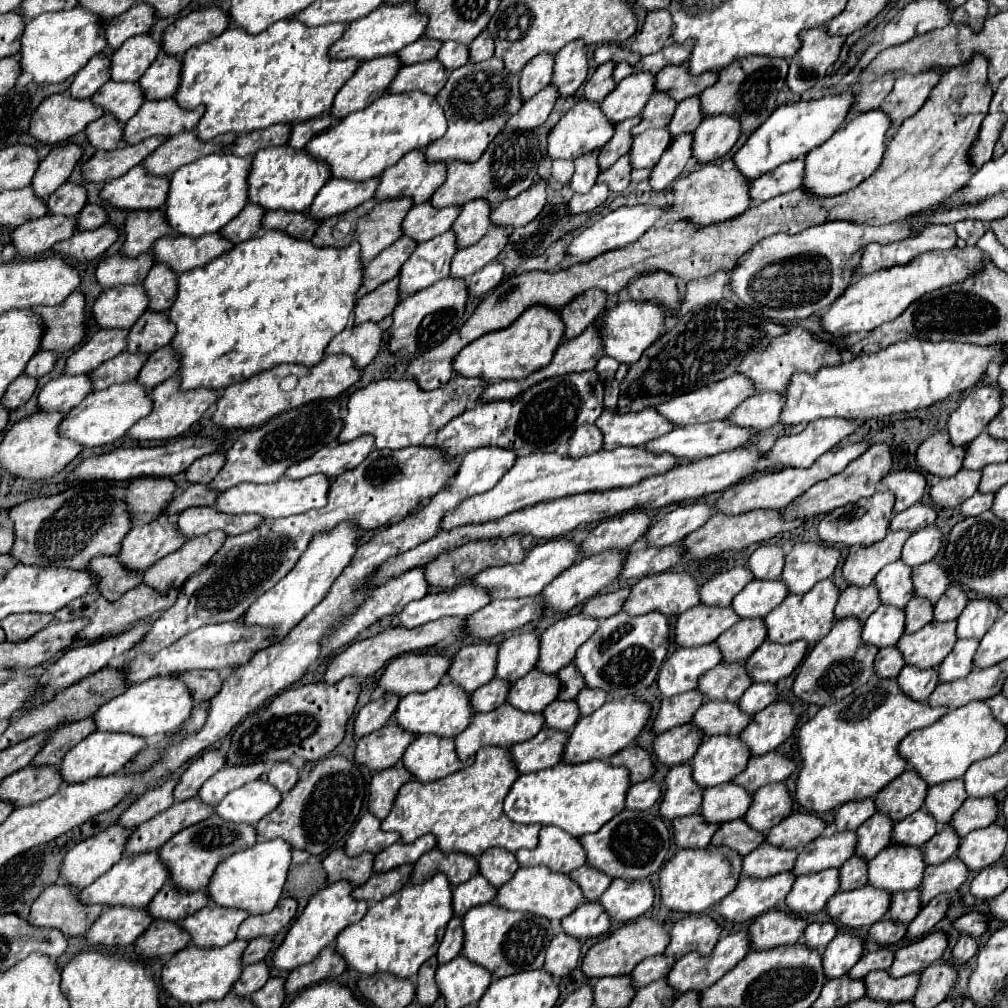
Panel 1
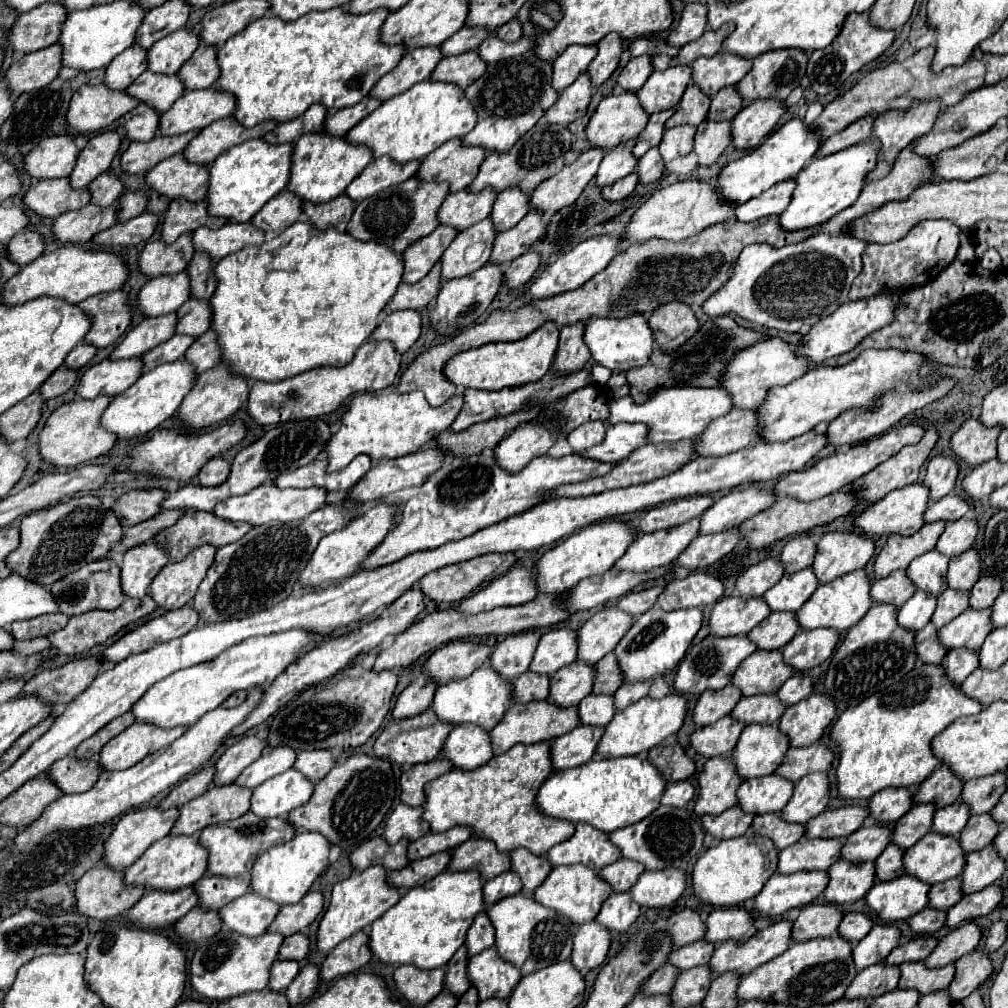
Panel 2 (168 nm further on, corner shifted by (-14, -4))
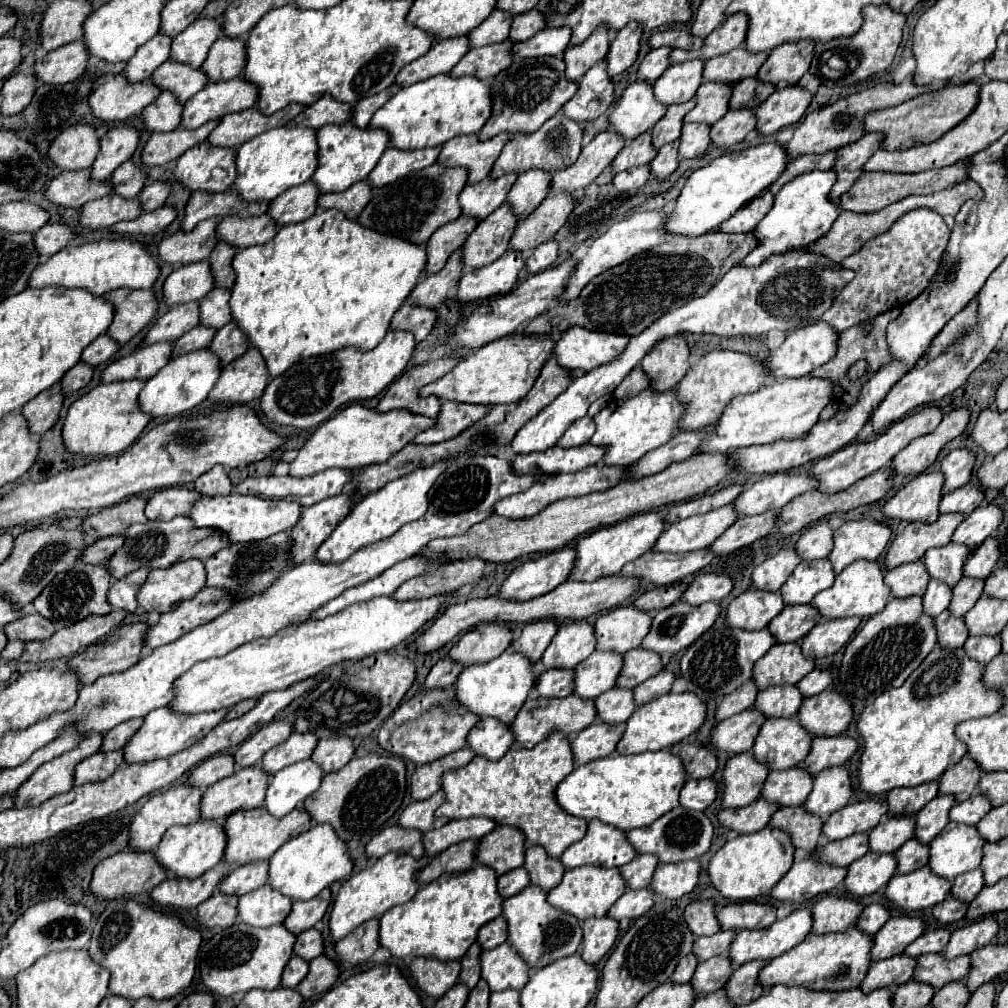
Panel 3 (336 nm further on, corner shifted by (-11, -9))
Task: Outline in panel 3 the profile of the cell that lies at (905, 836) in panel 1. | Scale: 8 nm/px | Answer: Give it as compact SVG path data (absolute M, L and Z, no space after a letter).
M976 793L976 795L972 795L972 799L966 799L964 803L958 803L956 807L952 807L950 819L958 821L958 823L976 825L990 809L992 809L992 801L986 795Z

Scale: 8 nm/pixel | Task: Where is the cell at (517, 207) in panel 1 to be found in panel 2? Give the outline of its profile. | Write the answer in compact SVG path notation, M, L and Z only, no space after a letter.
M589 148L571 166L563 168L555 178L549 178L531 194L531 208L539 208L543 214L555 214L563 206L575 202L589 180L597 174L603 156L605 154L599 148Z

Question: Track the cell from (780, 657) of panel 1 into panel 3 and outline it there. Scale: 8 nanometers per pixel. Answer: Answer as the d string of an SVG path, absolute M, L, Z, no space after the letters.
M828 619L820 621L804 639L802 639L802 651L810 657L828 657L836 653L840 647L844 647L862 619Z

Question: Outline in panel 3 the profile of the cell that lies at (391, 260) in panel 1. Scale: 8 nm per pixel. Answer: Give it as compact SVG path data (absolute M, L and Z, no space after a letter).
M460 215L456 221L440 227L426 243L428 249L426 273L438 273L446 265L448 257L464 245L464 239L468 239L468 235L476 229L476 223L480 223L480 219Z

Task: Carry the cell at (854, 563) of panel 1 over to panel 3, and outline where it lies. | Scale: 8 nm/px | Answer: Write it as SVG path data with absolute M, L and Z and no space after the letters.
M948 513L940 515L934 523L908 523L890 545L886 553L886 567L894 569L898 565L912 563L922 559L928 549L950 543L960 521L964 521L964 515Z

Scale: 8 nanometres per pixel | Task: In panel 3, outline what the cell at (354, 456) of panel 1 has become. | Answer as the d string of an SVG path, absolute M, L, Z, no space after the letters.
M328 469L320 475L310 475L310 479L296 479L296 477L248 477L238 483L238 493L250 493L256 497L266 499L286 499L294 501L302 507L310 507L328 499L332 495L340 495L344 485L348 483L352 471L342 469Z

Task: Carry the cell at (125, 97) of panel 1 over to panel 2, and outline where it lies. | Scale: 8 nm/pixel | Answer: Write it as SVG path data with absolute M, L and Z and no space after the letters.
M143 72L125 90L125 94L129 94L131 98L137 98L143 104L153 106L153 110L157 110L159 114L163 114L183 94L183 90L185 88L183 88L181 80L175 74L173 76L165 76L165 74Z

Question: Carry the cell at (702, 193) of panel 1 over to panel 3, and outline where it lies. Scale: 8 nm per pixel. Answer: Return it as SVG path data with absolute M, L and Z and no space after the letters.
M648 211L648 213L634 213L632 217L622 219L620 223L614 223L602 237L598 237L598 239L590 245L588 253L586 253L582 259L578 259L576 271L572 273L572 279L568 279L568 287L564 289L564 295L560 295L560 301L576 299L576 295L580 295L582 287L584 287L592 277L596 277L596 275L608 271L608 269L612 269L612 267L624 263L624 261L628 261L630 257L638 255L640 251L646 251L646 249L652 249L652 247L664 243L664 241L668 239L668 235L666 235L664 229L662 229L664 217L666 217L666 213Z

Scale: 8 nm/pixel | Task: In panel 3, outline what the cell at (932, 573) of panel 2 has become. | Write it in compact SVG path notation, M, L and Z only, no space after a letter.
M948 543L942 547L928 549L924 555L924 563L928 573L934 579L946 581L950 587L954 587L962 579L964 559L970 555L970 549L962 543Z

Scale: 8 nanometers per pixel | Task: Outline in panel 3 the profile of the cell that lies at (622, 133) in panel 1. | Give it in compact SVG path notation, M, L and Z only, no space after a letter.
M690 99L686 103L680 103L680 105L670 105L668 107L668 113L654 125L654 147L660 149L662 145L670 143L670 141L676 141L680 137L680 131L682 131L682 119L684 115L696 105L696 99Z

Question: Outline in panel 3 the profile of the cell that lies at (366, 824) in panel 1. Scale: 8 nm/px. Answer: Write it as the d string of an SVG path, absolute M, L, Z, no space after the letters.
M442 789L438 793L434 793L432 797L424 799L424 801L410 803L402 811L398 825L406 827L406 829L418 829L422 833L426 833L430 829L436 829L436 823L438 823L438 827L442 827L446 819L436 819L434 817L434 811L440 807L440 803L444 803L444 791Z

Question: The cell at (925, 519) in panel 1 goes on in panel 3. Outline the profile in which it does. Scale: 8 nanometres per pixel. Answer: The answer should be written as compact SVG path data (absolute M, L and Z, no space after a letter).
M964 485L948 495L942 497L940 501L940 513L964 513L970 515L972 509L976 509L984 501L984 491L978 485Z

